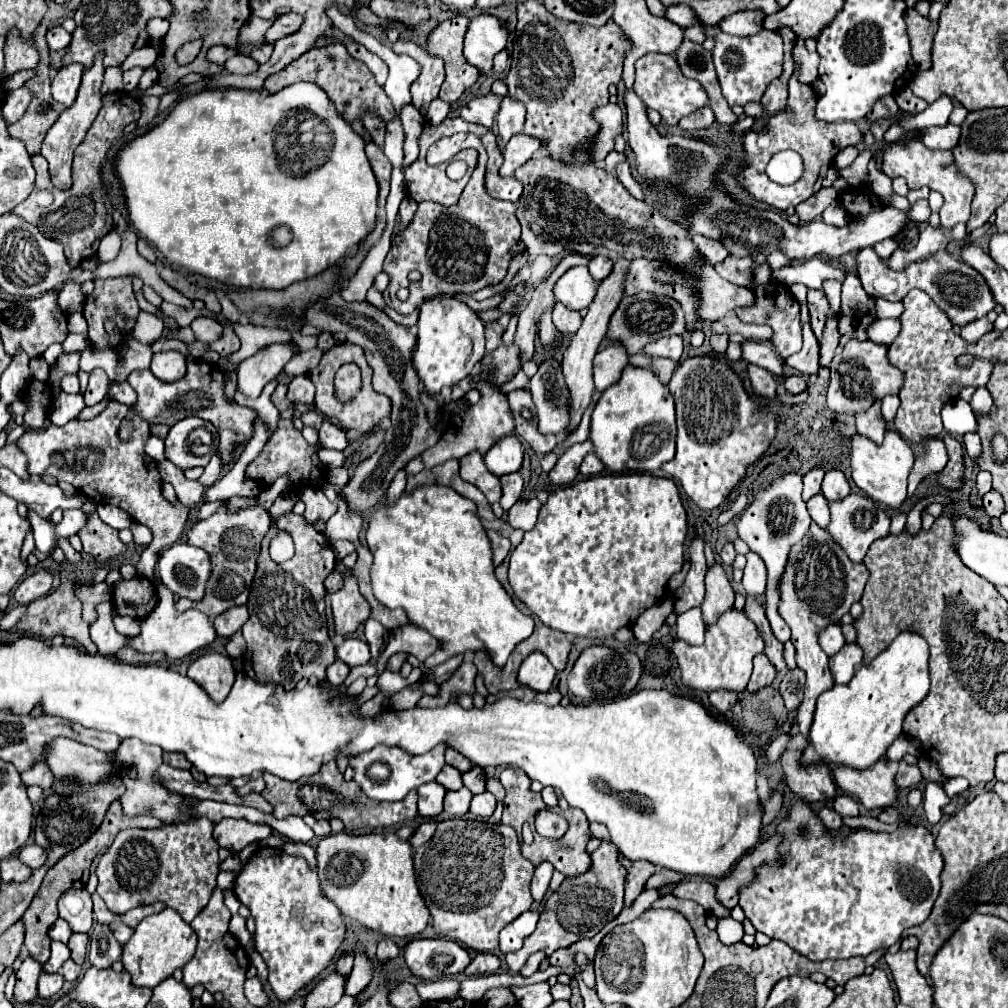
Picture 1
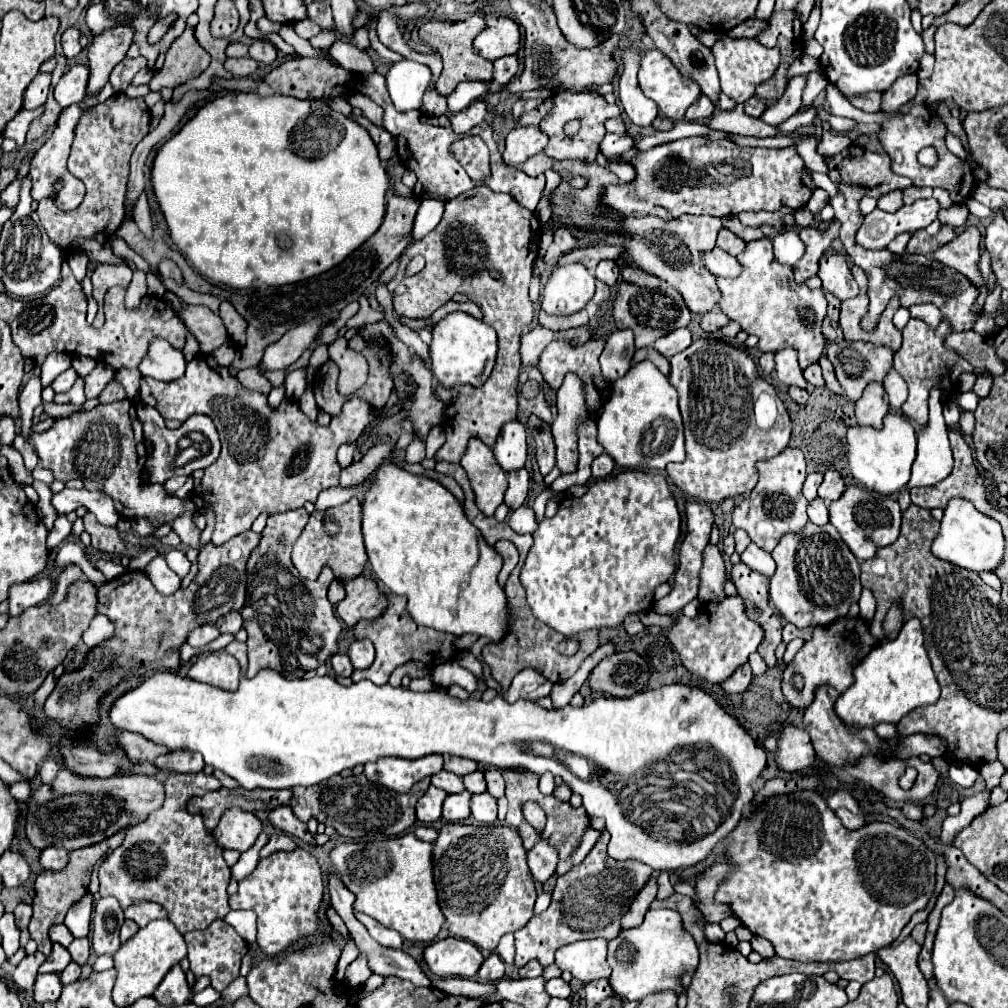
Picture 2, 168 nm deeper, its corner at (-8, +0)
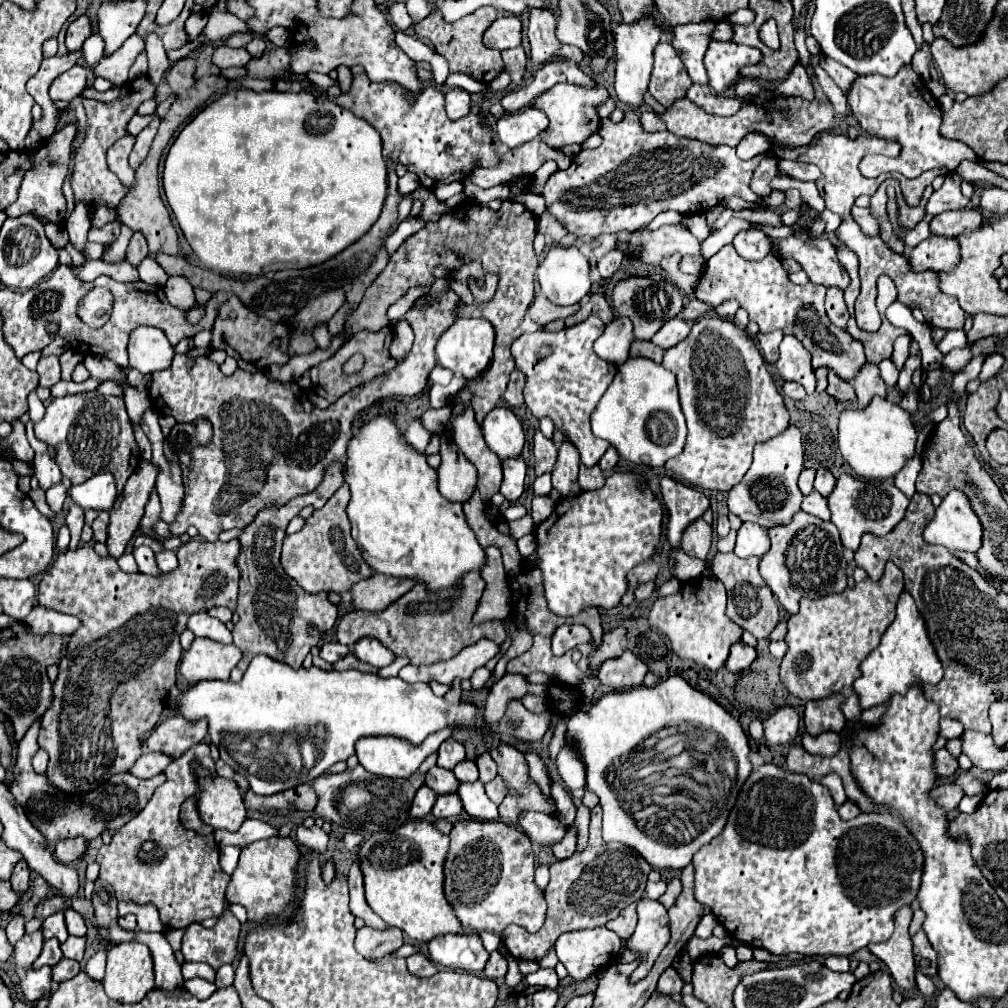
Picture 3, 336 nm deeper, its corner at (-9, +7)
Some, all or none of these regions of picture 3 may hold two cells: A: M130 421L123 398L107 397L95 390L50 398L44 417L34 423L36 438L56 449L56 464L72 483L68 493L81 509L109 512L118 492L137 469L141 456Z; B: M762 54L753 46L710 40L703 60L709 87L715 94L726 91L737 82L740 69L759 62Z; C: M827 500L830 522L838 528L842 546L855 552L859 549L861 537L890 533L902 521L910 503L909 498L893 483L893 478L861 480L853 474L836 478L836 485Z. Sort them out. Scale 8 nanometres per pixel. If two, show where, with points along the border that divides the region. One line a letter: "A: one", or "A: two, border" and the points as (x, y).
A: two, border (72, 485), (83, 482), (97, 472), (108, 471), (114, 478), (115, 485), (119, 490)
B: one
C: one

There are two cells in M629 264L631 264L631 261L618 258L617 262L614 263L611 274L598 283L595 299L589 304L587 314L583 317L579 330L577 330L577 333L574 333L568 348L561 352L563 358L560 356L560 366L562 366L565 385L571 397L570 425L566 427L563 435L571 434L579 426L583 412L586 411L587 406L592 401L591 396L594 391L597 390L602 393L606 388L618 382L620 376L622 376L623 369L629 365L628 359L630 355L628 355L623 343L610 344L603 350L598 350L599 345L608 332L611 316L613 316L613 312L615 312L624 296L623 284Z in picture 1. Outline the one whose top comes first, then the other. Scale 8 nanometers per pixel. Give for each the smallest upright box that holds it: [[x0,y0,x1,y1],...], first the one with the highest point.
[[560,258,631,435],[592,343,628,393]]

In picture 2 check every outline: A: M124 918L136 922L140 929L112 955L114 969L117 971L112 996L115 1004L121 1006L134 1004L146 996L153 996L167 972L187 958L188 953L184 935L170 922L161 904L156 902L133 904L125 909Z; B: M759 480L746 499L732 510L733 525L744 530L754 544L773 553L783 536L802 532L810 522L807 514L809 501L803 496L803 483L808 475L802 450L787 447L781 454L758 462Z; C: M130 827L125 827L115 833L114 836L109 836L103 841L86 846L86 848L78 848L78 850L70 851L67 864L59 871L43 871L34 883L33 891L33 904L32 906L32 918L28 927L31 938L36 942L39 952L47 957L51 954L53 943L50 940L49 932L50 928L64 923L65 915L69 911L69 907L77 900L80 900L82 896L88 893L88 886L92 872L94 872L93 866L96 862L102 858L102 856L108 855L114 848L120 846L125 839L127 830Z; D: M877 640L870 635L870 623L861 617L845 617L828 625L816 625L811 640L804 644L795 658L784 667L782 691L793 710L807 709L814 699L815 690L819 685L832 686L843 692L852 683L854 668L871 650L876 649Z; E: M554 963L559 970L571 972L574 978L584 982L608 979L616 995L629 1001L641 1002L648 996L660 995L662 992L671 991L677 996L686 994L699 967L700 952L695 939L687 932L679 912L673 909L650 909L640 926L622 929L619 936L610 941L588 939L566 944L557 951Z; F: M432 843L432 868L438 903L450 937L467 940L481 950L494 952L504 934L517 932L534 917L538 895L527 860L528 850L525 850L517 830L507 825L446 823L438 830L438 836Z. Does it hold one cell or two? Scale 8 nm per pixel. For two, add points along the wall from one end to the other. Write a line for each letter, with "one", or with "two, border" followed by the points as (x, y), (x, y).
A: two, border (167, 918), (152, 920), (140, 928)
B: one
C: one
D: one
E: two, border (608, 941), (606, 956), (606, 962), (610, 968), (607, 975), (608, 978)
F: one

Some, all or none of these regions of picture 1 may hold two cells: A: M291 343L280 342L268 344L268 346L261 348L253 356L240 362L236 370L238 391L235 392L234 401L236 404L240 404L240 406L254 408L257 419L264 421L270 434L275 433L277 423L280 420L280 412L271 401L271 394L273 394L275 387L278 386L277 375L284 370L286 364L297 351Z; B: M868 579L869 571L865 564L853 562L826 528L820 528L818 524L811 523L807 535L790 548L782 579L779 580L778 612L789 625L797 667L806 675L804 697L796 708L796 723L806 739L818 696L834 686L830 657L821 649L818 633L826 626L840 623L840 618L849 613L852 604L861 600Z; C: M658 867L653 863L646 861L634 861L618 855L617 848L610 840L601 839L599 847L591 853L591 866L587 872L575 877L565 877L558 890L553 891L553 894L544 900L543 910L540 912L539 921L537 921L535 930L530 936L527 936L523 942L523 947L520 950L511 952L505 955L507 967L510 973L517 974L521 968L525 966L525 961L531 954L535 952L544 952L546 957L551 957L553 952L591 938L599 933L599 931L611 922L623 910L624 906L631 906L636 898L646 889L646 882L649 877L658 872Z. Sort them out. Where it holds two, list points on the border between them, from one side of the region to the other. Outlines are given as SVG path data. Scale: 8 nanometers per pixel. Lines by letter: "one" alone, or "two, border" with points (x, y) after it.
A: two, border (275, 379), (271, 379), (262, 388), (257, 397), (250, 398), (240, 390), (238, 391)
B: one
C: two, border (619, 855), (618, 860), (626, 872), (623, 888), (624, 905)

